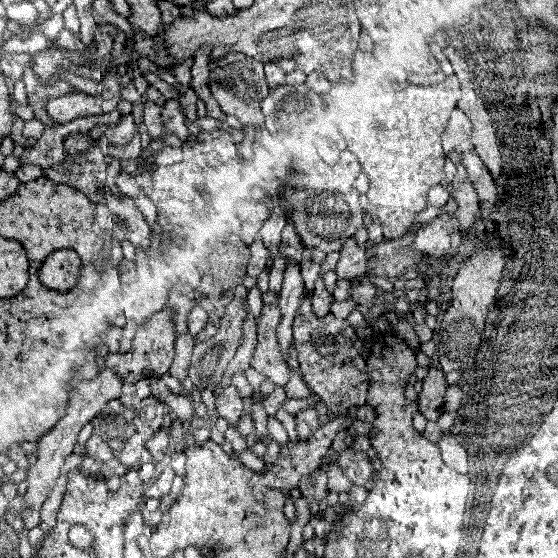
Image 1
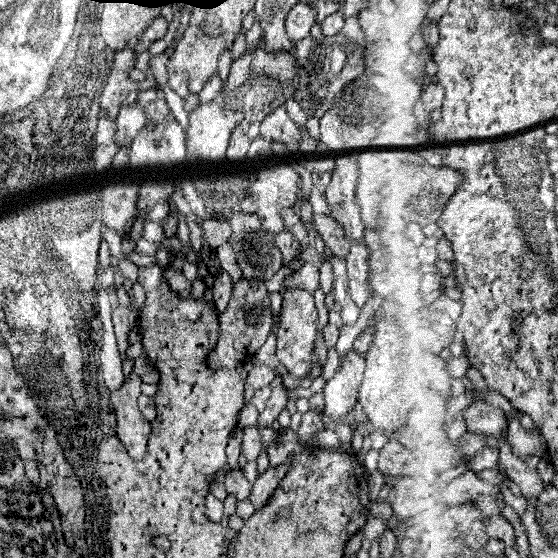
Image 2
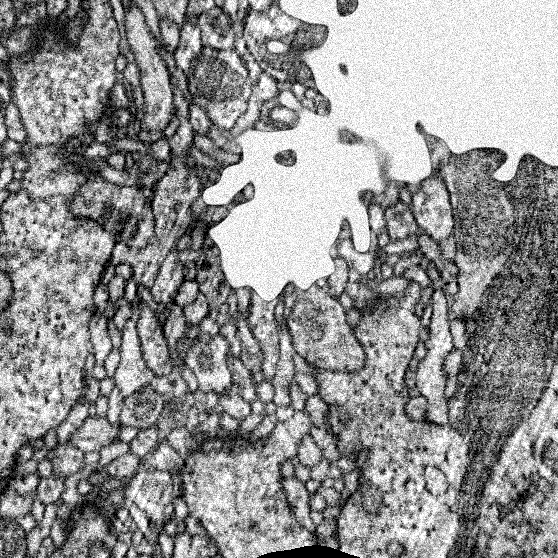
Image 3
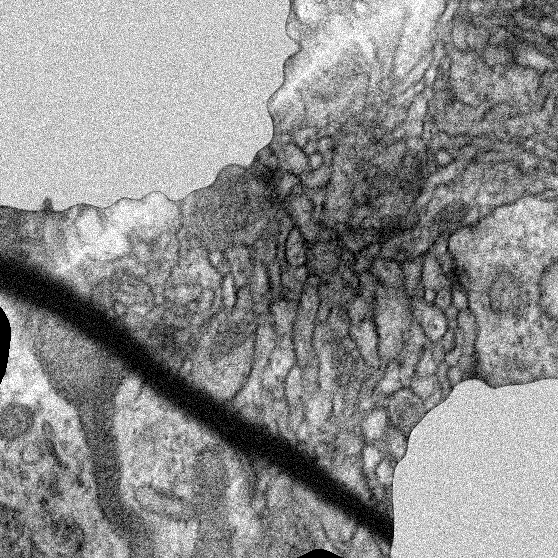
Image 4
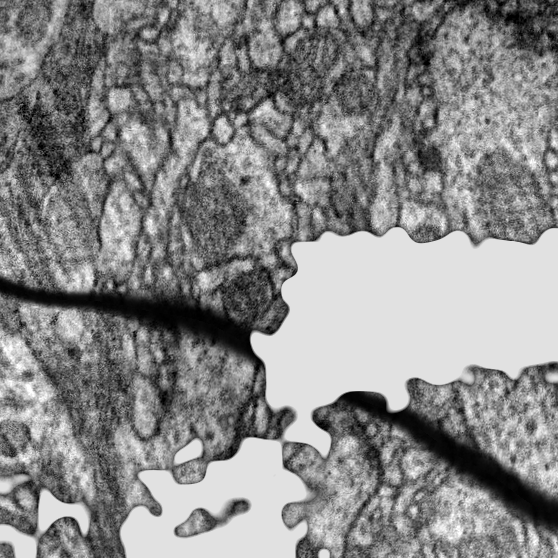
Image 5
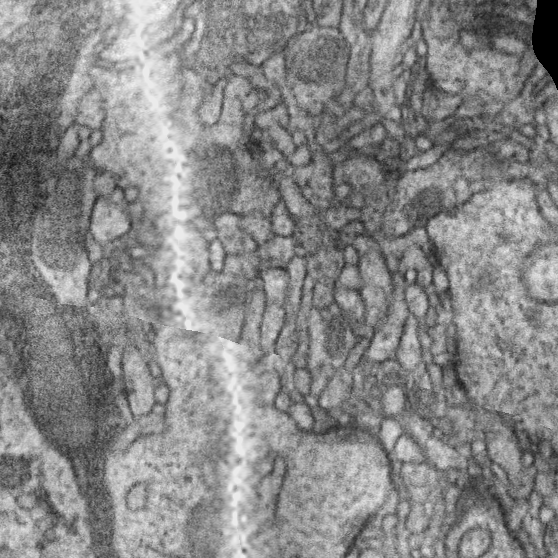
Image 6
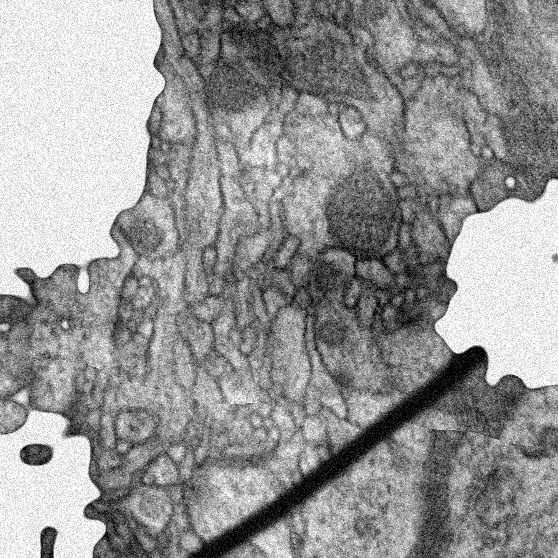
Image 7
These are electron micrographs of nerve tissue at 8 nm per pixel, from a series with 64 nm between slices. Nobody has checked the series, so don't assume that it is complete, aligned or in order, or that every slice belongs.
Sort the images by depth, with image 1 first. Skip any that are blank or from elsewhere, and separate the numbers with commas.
1, 4, 6, 3, 7, 2, 5

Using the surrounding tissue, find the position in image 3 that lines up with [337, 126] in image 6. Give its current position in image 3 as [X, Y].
[203, 142]

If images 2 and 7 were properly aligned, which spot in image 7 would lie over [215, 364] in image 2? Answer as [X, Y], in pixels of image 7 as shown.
[374, 384]

